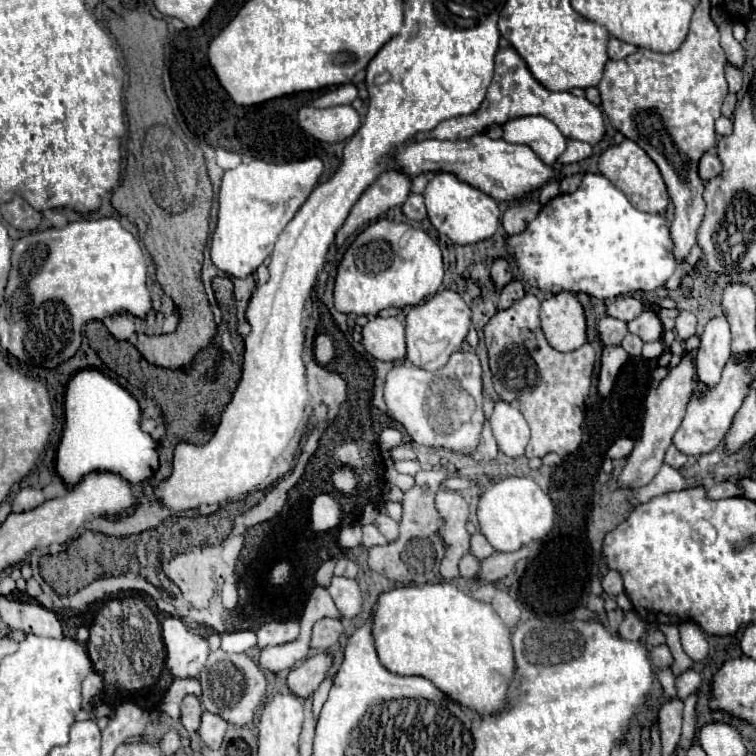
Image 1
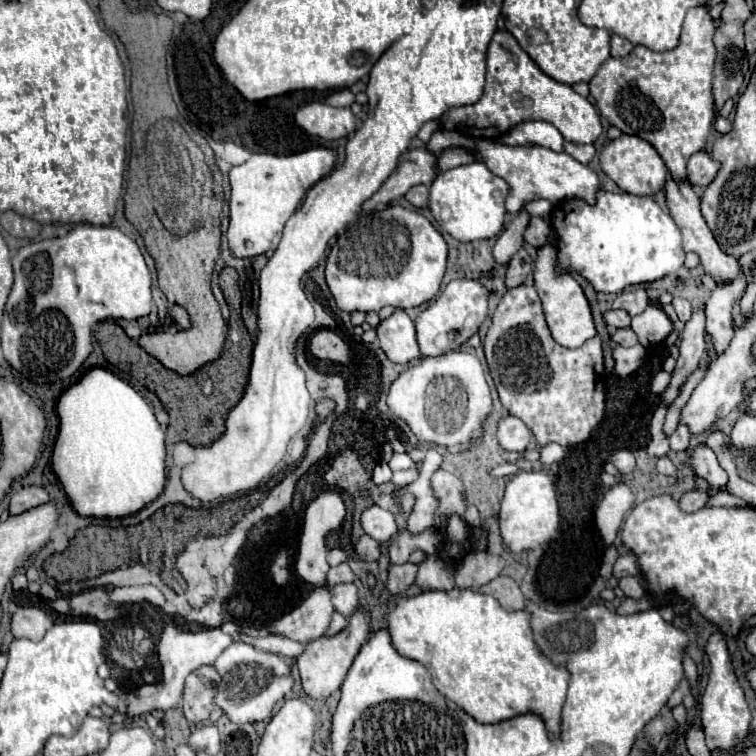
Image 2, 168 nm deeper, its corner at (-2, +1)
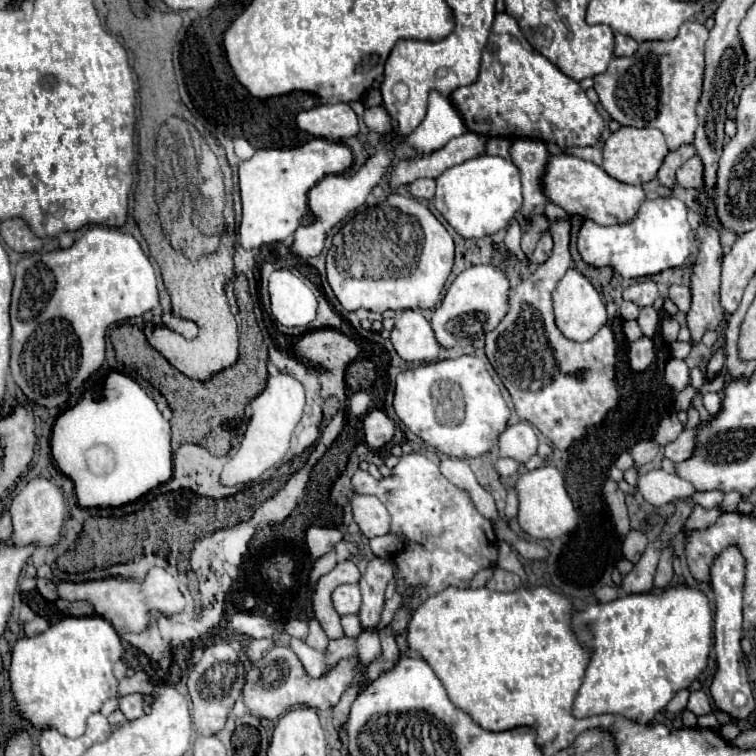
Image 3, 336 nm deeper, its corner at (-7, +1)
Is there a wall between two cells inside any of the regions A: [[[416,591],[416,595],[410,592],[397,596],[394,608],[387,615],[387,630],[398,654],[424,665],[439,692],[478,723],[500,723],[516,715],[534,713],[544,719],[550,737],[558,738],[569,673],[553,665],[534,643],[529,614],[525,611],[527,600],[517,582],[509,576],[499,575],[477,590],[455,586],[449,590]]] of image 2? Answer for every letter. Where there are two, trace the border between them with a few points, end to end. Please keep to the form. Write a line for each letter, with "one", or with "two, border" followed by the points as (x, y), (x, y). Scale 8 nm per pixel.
A: two, border (476, 591), (489, 594), (504, 609), (524, 610)

